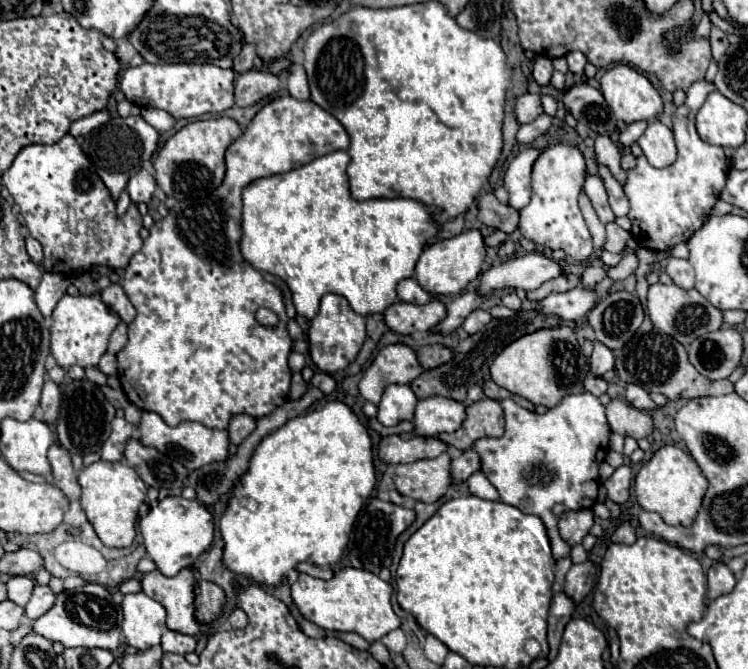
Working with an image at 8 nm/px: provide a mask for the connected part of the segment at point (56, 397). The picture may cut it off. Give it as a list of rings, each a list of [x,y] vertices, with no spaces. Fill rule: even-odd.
[[[47,379],[43,385],[43,391],[41,391],[41,409],[43,409],[43,421],[45,423],[53,423],[57,419],[59,401],[61,401],[59,385],[53,383],[51,379]]]

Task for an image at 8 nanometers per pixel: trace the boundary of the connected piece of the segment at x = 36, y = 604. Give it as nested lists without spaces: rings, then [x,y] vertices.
[[[35,585],[33,595],[29,599],[29,603],[25,605],[25,617],[29,621],[35,621],[37,617],[41,617],[43,613],[47,613],[47,609],[51,609],[51,605],[55,603],[55,593],[49,587],[43,585]]]

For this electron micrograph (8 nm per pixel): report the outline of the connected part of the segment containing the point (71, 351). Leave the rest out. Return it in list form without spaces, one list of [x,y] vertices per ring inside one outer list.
[[[99,293],[61,297],[61,301],[57,303],[57,307],[53,311],[53,325],[51,325],[51,353],[53,353],[53,357],[57,359],[57,363],[63,369],[67,369],[71,365],[81,365],[81,367],[97,365],[99,357],[107,351],[109,337],[119,321],[121,321],[119,315],[115,311],[111,311],[101,301]]]

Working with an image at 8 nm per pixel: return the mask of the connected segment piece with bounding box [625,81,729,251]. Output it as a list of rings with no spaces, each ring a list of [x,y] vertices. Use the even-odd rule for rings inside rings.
[[[697,81],[687,91],[687,99],[673,113],[673,133],[679,141],[679,157],[673,165],[665,169],[655,169],[641,155],[637,157],[637,165],[627,171],[625,195],[629,199],[629,221],[631,221],[631,237],[639,247],[649,247],[655,251],[667,251],[677,243],[683,243],[701,229],[707,221],[715,201],[727,179],[727,155],[723,147],[711,145],[703,141],[695,131],[695,113],[699,105],[703,105],[707,93],[715,87],[707,81]]]

